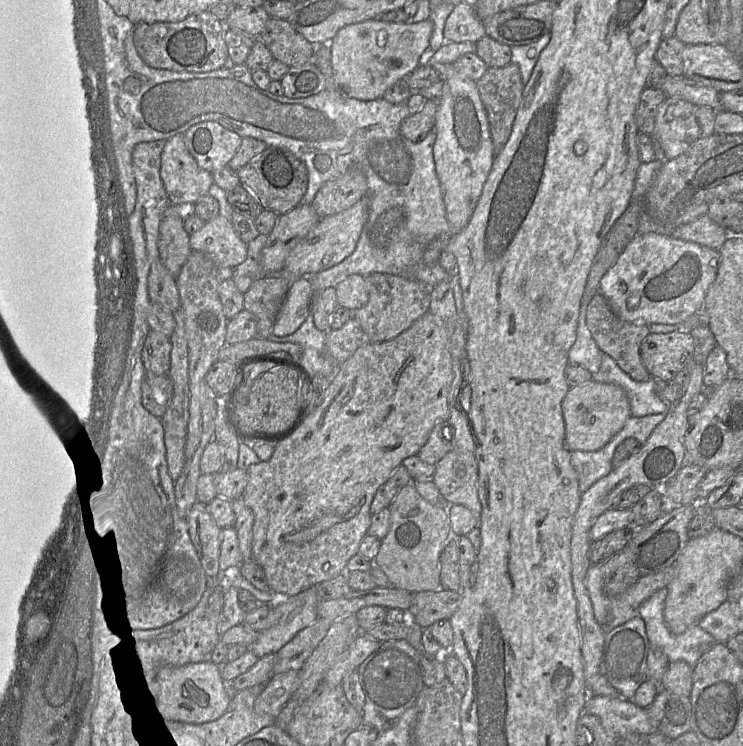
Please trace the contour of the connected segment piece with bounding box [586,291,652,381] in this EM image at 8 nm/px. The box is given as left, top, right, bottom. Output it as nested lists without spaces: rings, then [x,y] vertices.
[[[599,291],[590,300],[586,313],[587,326],[598,347],[610,355],[619,367],[635,381],[647,381],[652,376],[644,366],[640,356],[642,341],[650,333],[649,325],[635,324],[620,319]]]

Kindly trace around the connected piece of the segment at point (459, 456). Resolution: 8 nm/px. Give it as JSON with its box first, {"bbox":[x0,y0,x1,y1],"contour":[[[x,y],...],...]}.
{"bbox":[432,449,480,519],"contour":[[[452,449],[437,464],[432,478],[440,494],[450,504],[463,505],[480,519],[478,462],[475,453]]]}

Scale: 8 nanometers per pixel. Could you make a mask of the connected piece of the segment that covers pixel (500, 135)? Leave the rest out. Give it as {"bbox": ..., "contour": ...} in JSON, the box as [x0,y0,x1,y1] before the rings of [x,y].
{"bbox":[476,63,525,156],"contour":[[[509,63],[504,67],[488,68],[476,83],[487,113],[489,130],[496,156],[504,148],[510,137],[525,85],[522,82],[519,67],[513,63]]]}

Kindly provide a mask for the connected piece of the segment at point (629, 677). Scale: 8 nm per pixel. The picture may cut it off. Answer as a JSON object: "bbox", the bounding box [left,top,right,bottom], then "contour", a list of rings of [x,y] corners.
{"bbox":[600,615,650,702],"contour":[[[640,615],[606,631],[600,673],[619,692],[620,697],[633,702],[639,686],[649,679],[647,666],[649,650],[650,642],[645,621]]]}

